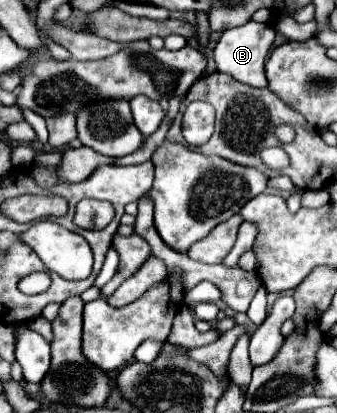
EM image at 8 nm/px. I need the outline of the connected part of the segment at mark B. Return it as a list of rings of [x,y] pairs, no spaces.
[[[248,21],[242,27],[226,31],[220,37],[220,41],[216,43],[216,47],[214,47],[214,59],[216,59],[218,71],[228,73],[234,79],[238,79],[242,83],[248,83],[252,87],[258,87],[258,89],[268,87],[266,75],[264,75],[264,61],[266,61],[268,49],[274,43],[274,37],[276,37],[276,29],[274,27],[264,25],[264,23],[254,23],[254,21]]]

